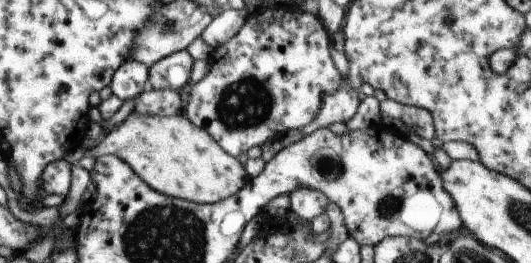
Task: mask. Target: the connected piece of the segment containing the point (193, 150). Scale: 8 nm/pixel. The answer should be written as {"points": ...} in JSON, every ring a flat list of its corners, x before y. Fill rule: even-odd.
{"points":[[129,114,123,122,109,131,96,148,87,150,80,146,73,152,67,152,63,157,65,162,77,165,83,156,97,159,101,156,114,155,122,159,138,178,145,182,157,193,193,203,217,203,228,197,234,196,249,180,244,170,243,160,230,156,215,140,207,133,207,130,194,126,183,114,168,115,139,115]]}

